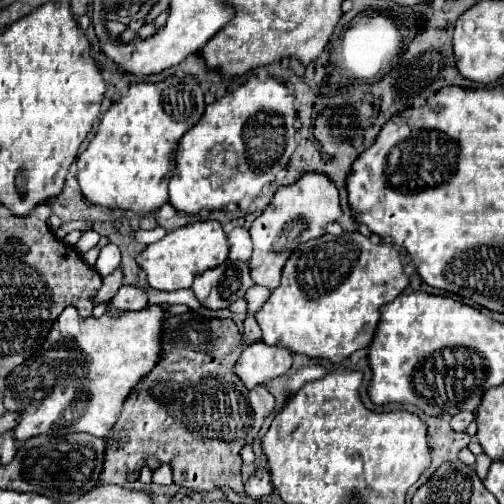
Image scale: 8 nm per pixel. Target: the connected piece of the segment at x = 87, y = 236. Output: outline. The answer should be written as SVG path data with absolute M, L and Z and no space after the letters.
M85 231L85 233L81 235L81 239L77 241L75 249L77 249L77 253L83 255L83 253L87 253L91 247L95 247L97 241L99 241L99 233L97 233L97 231Z

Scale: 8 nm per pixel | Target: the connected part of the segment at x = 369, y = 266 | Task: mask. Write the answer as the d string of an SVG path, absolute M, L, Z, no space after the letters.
M341 233L341 235L321 235L295 249L287 263L283 265L281 283L271 291L271 297L255 313L255 319L263 331L263 341L267 345L279 345L291 353L307 355L309 359L325 359L329 363L341 363L353 351L365 349L379 323L379 309L393 301L405 287L409 277L403 273L401 255L385 243L373 243L361 233Z

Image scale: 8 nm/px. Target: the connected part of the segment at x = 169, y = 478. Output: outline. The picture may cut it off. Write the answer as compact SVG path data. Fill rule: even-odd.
M161 465L161 467L159 467L159 473L153 473L153 483L159 483L159 485L171 485L171 483L173 483L173 471L171 471L171 465Z

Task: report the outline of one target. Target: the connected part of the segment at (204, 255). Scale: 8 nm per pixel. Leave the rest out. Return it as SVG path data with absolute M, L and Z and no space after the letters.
M203 221L169 231L161 241L155 241L137 255L137 265L147 273L147 281L159 291L177 291L191 287L195 275L221 265L227 259L227 235L217 221Z

